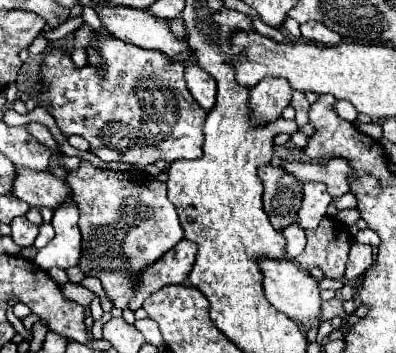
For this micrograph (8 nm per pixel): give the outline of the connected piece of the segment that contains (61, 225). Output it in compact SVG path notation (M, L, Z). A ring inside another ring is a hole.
M67 196L53 212L53 228L55 228L55 238L39 248L37 256L35 256L35 264L39 264L39 268L49 270L53 266L57 268L69 268L69 266L77 266L79 256L81 256L81 234L77 228L77 220L79 220L79 208L77 204L71 200L71 196Z

